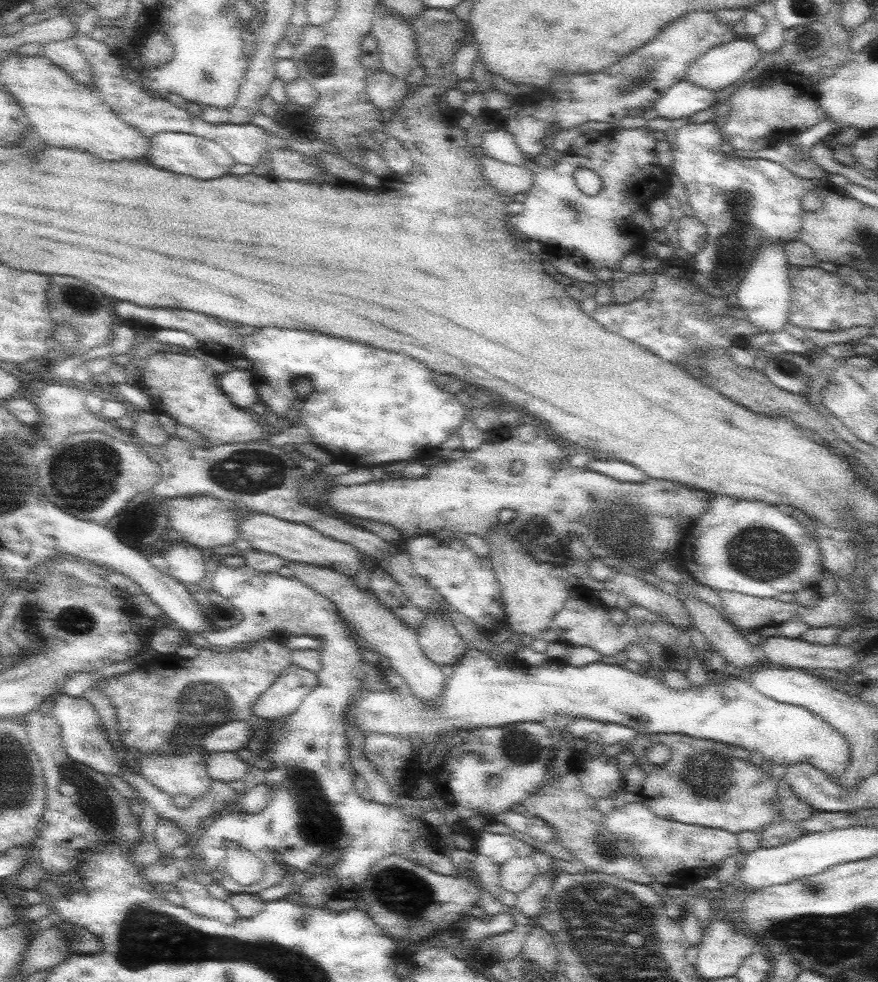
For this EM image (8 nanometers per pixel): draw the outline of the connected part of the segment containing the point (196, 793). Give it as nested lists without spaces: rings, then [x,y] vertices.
[[[201,748],[186,756],[143,756],[140,772],[156,788],[170,796],[189,796],[192,802],[209,792],[213,780],[207,771],[206,753]]]

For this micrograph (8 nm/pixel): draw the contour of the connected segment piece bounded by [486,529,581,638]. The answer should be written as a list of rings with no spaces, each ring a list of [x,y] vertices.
[[[490,529],[486,542],[490,548],[488,558],[492,560],[492,568],[502,590],[507,624],[514,634],[540,637],[540,632],[549,629],[554,617],[564,607],[568,594],[575,588],[581,588],[581,578],[554,563],[536,562],[531,552],[522,549],[520,540],[510,537],[506,531]]]

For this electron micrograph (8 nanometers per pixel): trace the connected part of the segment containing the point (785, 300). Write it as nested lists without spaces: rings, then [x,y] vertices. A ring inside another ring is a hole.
[[[766,241],[751,260],[736,292],[739,306],[744,309],[750,325],[762,333],[779,333],[789,322],[792,289],[788,276],[790,265],[782,243]]]

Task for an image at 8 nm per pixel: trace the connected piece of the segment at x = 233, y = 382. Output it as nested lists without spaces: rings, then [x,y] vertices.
[[[234,368],[226,374],[220,374],[220,378],[224,392],[238,408],[250,409],[256,403],[264,404],[250,369]]]

